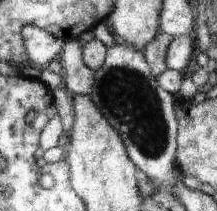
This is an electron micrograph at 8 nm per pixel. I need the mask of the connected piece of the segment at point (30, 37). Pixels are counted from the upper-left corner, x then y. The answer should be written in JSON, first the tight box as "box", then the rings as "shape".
{"box":[21,25,65,66],"shape":[[[25,25],[21,37],[27,51],[27,58],[33,66],[44,66],[56,59],[62,52],[65,41],[41,30],[38,26]]]}

